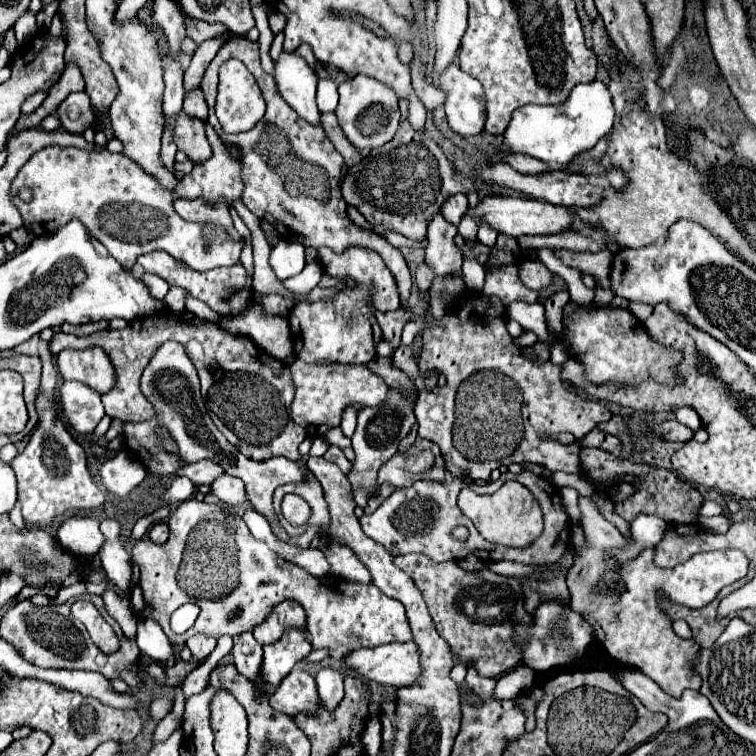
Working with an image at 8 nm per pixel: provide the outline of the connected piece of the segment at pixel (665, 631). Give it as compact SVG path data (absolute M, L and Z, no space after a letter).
M587 497L579 499L579 507L583 513L583 531L587 537L585 547L575 553L575 563L567 571L567 587L571 593L571 607L581 611L583 617L593 625L597 639L611 651L613 659L623 659L623 663L641 667L647 677L651 677L667 695L681 697L685 689L699 689L701 677L695 671L695 663L699 657L700 646L694 639L683 639L671 629L671 619L659 609L660 594L667 596L673 603L694 607L709 605L717 593L743 579L747 575L747 557L737 549L731 551L711 551L697 553L689 561L672 569L661 569L653 563L653 549L645 549L637 559L621 567L621 577L625 583L625 593L613 597L607 589L599 591L597 581L603 579L607 569L603 555L609 547L625 547L627 539L601 517L595 503Z

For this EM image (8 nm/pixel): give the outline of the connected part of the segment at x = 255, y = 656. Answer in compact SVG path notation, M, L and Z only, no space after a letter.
M241 633L233 637L235 667L241 675L245 675L259 693L267 693L267 683L261 677L261 663L263 663L263 647L253 639L251 633Z

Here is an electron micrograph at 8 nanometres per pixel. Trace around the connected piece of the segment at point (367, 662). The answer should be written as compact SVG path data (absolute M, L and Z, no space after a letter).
M413 641L389 643L373 649L357 649L341 659L343 667L357 675L387 685L403 687L419 679L419 649Z

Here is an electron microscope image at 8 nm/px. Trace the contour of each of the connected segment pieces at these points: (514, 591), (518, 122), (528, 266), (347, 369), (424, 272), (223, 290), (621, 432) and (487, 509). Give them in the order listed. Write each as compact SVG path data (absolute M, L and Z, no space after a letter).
M421 553L395 557L395 565L405 571L423 593L427 609L433 617L437 633L449 643L455 663L475 667L483 677L497 677L521 663L521 649L511 641L515 623L531 623L531 615L523 607L521 583L515 577L495 575L489 569L477 573L461 569L455 561L433 563Z
M601 81L577 85L569 99L561 105L523 105L513 113L513 119L505 131L505 147L527 153L553 169L565 167L575 155L597 145L615 125L615 109L607 87Z
M527 261L519 267L519 277L529 289L539 291L541 287L547 287L551 283L553 273L541 261Z
M295 359L291 365L291 375L295 383L295 399L291 405L291 417L301 425L309 437L321 437L331 427L341 423L343 409L351 401L363 401L365 405L381 405L387 399L387 383L371 373L365 365L311 365Z
M419 265L415 279L417 279L417 285L419 285L421 291L429 291L429 287L433 283L433 277L435 277L435 273L431 273L431 269L427 265Z
M153 251L149 255L143 255L137 259L137 263L147 271L147 273L155 273L161 279L165 279L169 285L177 285L183 287L187 293L191 293L193 297L205 301L213 311L221 313L221 315L233 315L233 313L241 313L241 309L247 307L247 303L255 297L255 289L251 285L251 277L245 271L245 267L241 263L233 265L233 267L225 267L225 269L213 269L213 271L205 271L199 273L195 269L191 269L189 265L173 259L169 253L165 251Z
M615 415L615 417L611 417L611 421L607 421L607 423L603 423L603 425L597 425L601 431L605 431L605 433L609 433L609 435L615 435L615 437L619 437L621 439L621 443L623 443L623 453L621 453L621 457L623 459L629 459L631 457L631 447L633 447L633 443L631 443L631 437L627 435L627 425L625 425L625 421L619 417L619 415Z
M507 481L493 495L477 495L473 489L463 487L463 491L459 493L459 507L473 521L477 531L491 543L499 543L505 547L527 547L543 531L543 513L539 501L527 487L517 481Z

